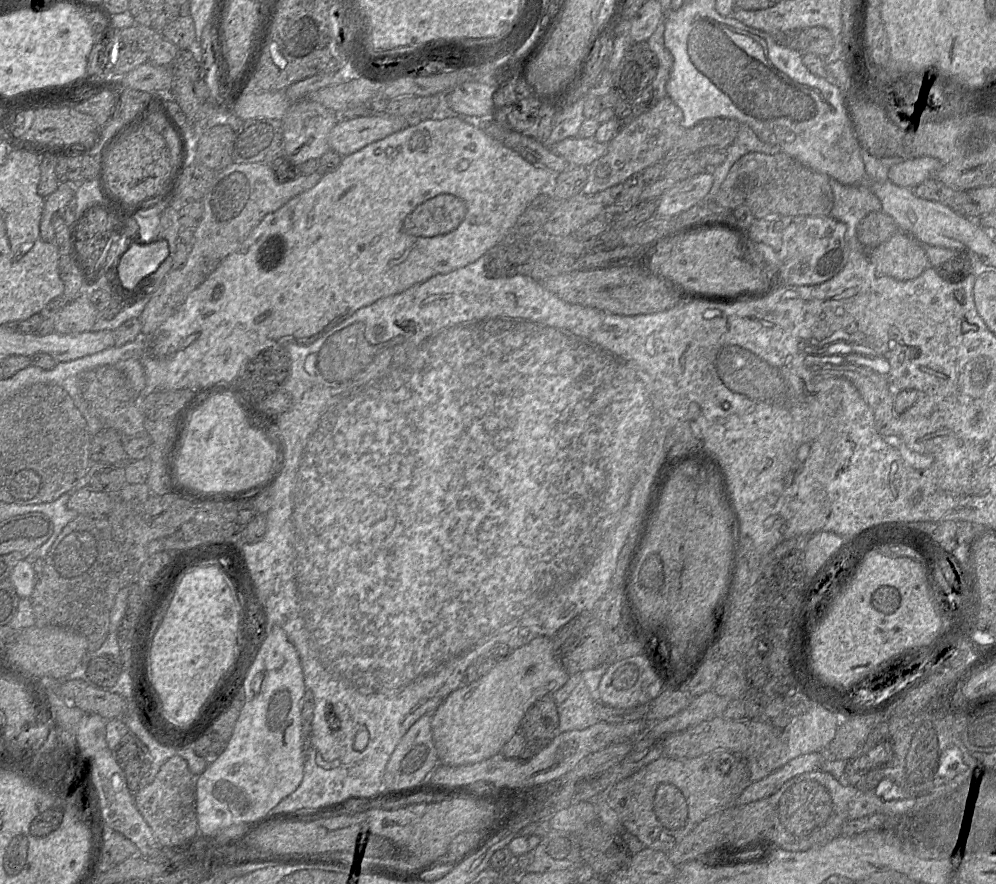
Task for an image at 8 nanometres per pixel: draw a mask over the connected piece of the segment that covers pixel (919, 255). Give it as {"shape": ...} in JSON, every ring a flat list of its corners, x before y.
{"shape":[[898,230,886,242,875,248,871,248,869,260,877,274,901,281,917,278,930,266,925,246,901,230]]}

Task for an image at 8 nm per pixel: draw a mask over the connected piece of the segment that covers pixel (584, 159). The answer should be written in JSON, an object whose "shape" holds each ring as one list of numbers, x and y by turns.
{"shape":[[577,136,564,139,550,148,554,153,563,157,570,166,588,167,607,153,608,143,598,142,594,137]]}

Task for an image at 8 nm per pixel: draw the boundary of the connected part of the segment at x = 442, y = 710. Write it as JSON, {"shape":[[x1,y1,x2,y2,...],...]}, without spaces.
{"shape":[[537,637,511,650,505,658,497,661,487,674,450,693,434,711,431,727,439,764,450,766,474,764,500,753,504,744,518,732,519,724,528,707,537,699,552,695,568,678,569,674,554,654,551,638]]}

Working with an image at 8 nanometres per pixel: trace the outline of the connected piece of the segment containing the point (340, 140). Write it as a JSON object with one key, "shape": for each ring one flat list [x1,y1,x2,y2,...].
{"shape":[[389,114,340,119,329,134,329,147,342,157,348,156,405,127,404,117]]}

